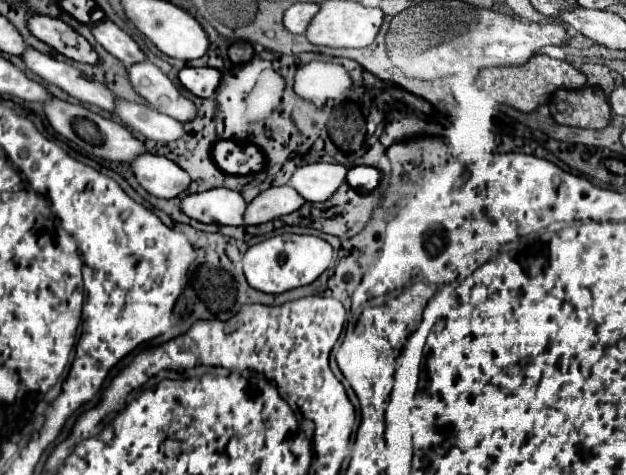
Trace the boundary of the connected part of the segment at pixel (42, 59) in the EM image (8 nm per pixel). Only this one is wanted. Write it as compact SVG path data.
M26 47L26 53L22 53L20 57L32 73L42 77L50 85L60 87L70 97L74 97L82 103L96 105L104 111L114 109L116 97L110 93L110 89L106 85L98 83L96 79L90 79L90 77L82 75L76 67L72 67L68 63L62 63L62 61L56 61L54 57L44 55L44 53L40 53L32 47Z

